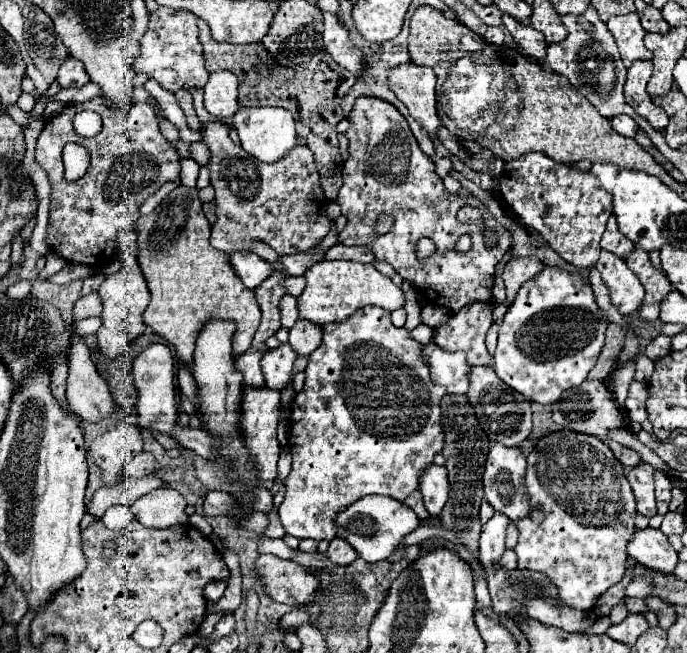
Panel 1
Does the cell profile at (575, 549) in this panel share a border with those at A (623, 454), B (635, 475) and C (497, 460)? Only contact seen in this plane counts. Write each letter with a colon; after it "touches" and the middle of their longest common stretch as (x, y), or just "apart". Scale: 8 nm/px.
A: touches (614, 455)
B: touches (631, 489)
C: touches (526, 491)

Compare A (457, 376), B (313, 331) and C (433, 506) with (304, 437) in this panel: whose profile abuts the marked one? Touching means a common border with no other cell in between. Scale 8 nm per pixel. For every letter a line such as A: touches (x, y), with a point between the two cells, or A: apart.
A: touches (429, 372)
B: touches (320, 342)
C: touches (423, 473)

